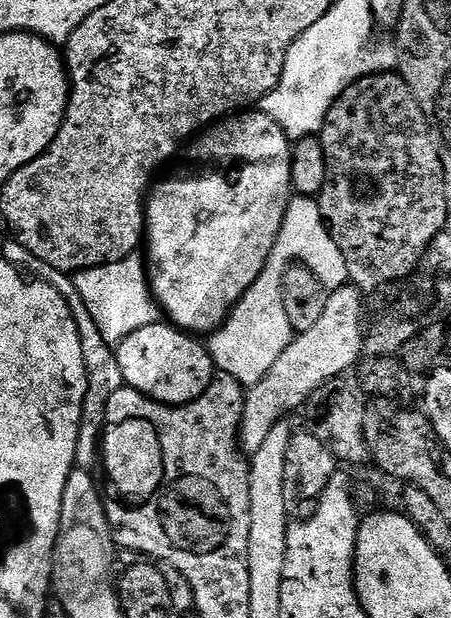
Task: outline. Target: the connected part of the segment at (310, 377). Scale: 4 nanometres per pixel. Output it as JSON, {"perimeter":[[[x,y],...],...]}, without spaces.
{"perimeter":[[[345,286],[329,291],[326,310],[314,326],[303,329],[286,350],[282,358],[270,366],[262,382],[251,385],[244,398],[244,413],[240,423],[240,447],[245,453],[257,452],[266,442],[270,430],[285,419],[287,412],[303,409],[305,402],[328,380],[343,377],[360,364],[364,351],[366,333],[364,322],[364,300],[361,289]]]}

